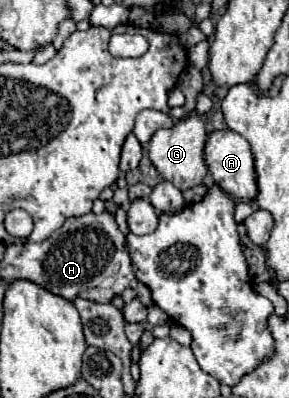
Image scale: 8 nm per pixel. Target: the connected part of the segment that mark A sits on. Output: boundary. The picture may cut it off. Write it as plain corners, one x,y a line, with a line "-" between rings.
221,129
209,133
209,141
205,147
205,161
209,165
209,171
215,179
215,183
229,195
237,199
253,201
257,197
257,175
255,175
255,161
251,153
251,145
247,139
237,135
235,131

